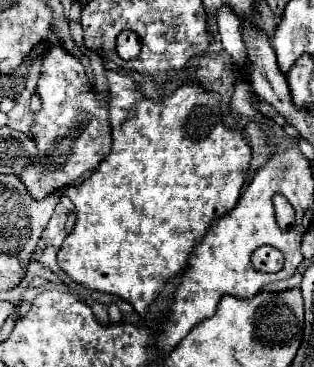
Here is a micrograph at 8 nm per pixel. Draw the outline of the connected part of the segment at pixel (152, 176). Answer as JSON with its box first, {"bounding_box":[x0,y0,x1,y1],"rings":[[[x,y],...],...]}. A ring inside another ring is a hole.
{"bounding_box":[58,69,252,317],"rings":[[[106,69],[106,81],[108,81],[108,101],[110,101],[110,125],[112,125],[112,151],[108,153],[108,157],[100,163],[100,167],[80,185],[80,187],[68,187],[64,193],[70,197],[70,201],[76,207],[76,225],[70,231],[70,235],[64,239],[60,251],[58,251],[58,265],[60,269],[78,285],[92,289],[92,291],[104,291],[110,295],[116,295],[124,301],[128,301],[136,313],[140,317],[146,315],[148,307],[156,301],[158,293],[162,291],[162,287],[174,279],[180,271],[184,271],[184,267],[188,265],[188,259],[192,255],[192,251],[196,249],[196,243],[200,241],[200,237],[208,231],[208,225],[218,217],[224,217],[228,211],[232,211],[236,207],[236,201],[240,197],[240,189],[246,181],[246,173],[248,173],[248,165],[252,159],[252,151],[246,145],[244,137],[240,135],[240,131],[234,129],[226,129],[220,121],[220,97],[214,93],[206,93],[198,81],[190,81],[184,83],[182,87],[178,87],[178,91],[174,91],[170,97],[164,97],[160,101],[150,101],[144,99],[132,77],[122,77],[120,73],[114,73],[110,69]]]}

